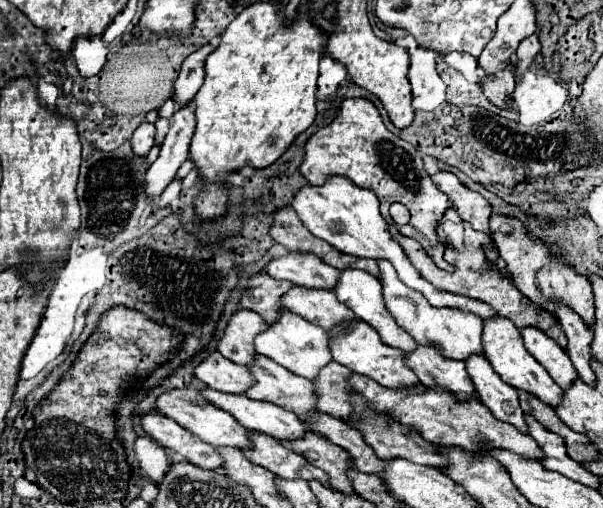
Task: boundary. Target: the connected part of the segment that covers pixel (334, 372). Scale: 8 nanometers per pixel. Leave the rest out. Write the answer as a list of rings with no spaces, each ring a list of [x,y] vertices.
[[[332,361],[314,381],[318,391],[318,409],[342,421],[350,421],[354,417],[354,409],[350,405],[354,389],[348,389],[348,373],[352,373],[348,367]]]

